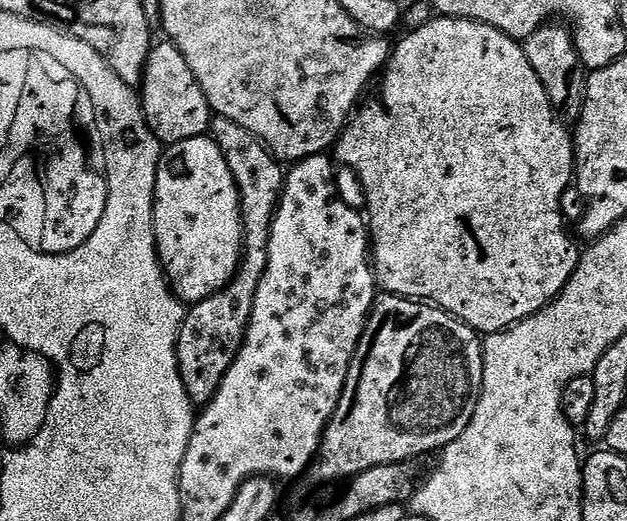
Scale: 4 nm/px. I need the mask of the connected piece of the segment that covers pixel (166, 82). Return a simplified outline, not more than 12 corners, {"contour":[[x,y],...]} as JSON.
{"contour":[[171,43],[150,47],[139,99],[162,145],[210,131],[211,109]]}

